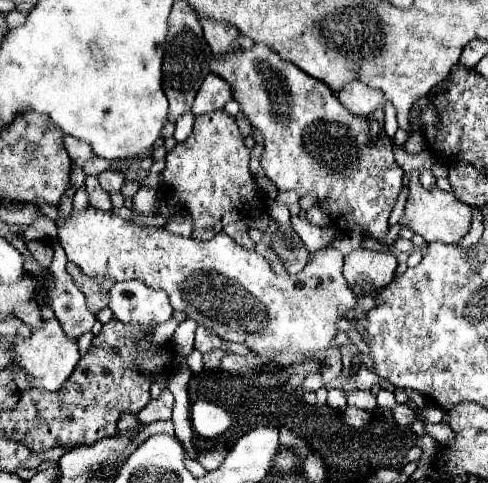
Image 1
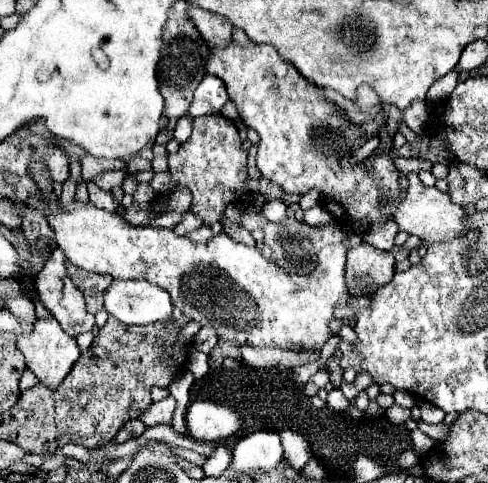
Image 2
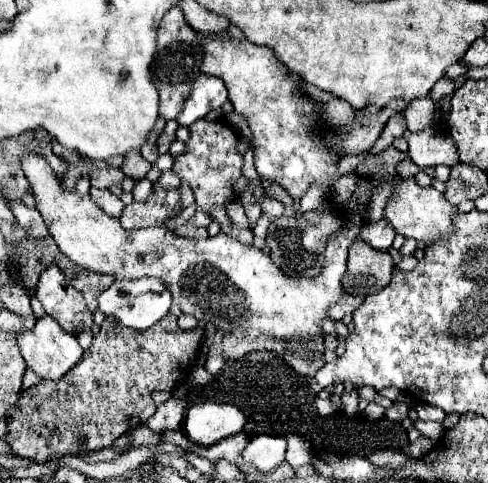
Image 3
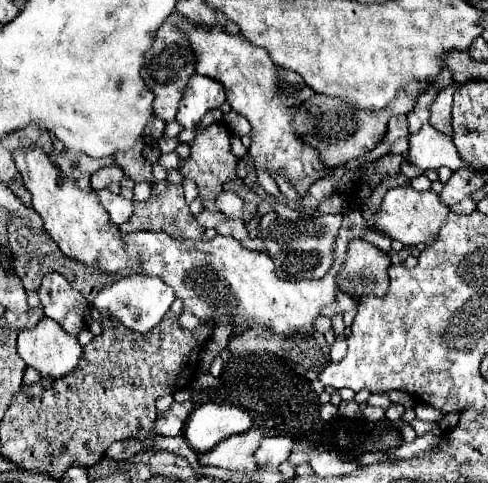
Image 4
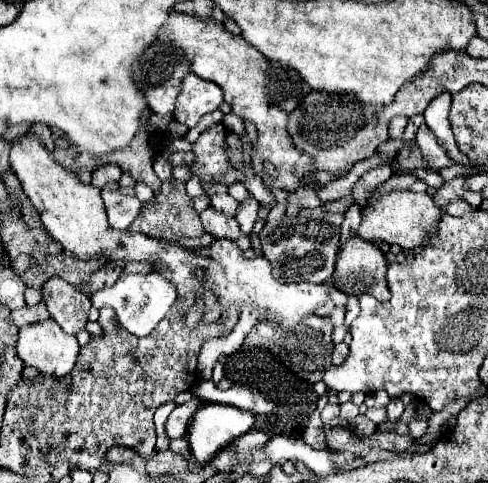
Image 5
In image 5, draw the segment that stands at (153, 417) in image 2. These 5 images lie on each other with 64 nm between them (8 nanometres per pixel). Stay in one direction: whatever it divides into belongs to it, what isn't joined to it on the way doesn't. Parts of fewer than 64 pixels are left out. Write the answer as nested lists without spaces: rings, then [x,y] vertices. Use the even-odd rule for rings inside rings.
[[[194,398],[182,406],[176,406],[172,410],[172,414],[168,416],[168,422],[166,422],[166,434],[168,438],[184,438],[186,436],[186,430],[190,426],[190,420],[192,416],[196,414],[196,410],[202,406],[202,400]]]

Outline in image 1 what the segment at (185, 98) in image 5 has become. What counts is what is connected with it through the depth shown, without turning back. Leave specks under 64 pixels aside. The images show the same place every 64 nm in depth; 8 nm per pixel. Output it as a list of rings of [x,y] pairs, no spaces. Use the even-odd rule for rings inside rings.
[[[210,74],[210,76],[206,76],[206,80],[202,82],[202,86],[196,94],[192,112],[196,116],[200,116],[200,114],[214,112],[214,110],[222,110],[230,98],[232,98],[232,92],[230,92],[228,82],[216,74]]]

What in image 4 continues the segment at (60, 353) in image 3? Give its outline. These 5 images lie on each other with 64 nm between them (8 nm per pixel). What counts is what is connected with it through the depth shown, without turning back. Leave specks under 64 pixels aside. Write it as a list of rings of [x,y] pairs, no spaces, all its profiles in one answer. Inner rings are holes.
[[[44,318],[34,328],[24,328],[18,332],[18,354],[28,366],[38,370],[42,376],[56,380],[70,374],[78,366],[78,360],[82,356],[82,346],[76,338],[66,334],[62,326],[56,324],[52,318]]]

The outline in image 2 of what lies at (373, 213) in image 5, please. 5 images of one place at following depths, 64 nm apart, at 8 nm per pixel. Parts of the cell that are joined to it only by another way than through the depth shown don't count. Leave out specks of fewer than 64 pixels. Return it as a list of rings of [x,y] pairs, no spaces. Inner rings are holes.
[[[410,174],[408,176],[408,188],[406,188],[406,196],[404,200],[398,204],[396,208],[396,224],[400,226],[402,232],[408,232],[408,234],[414,234],[418,236],[422,242],[426,244],[432,244],[432,242],[444,242],[444,240],[452,240],[456,236],[460,236],[464,232],[464,226],[462,226],[462,216],[466,212],[462,210],[462,206],[458,204],[452,204],[450,196],[440,192],[438,188],[426,188],[420,180],[418,180],[418,174]]]

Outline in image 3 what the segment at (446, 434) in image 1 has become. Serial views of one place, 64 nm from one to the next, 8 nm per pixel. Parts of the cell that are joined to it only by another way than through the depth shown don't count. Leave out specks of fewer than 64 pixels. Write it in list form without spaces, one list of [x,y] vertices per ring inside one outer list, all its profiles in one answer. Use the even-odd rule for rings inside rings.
[[[416,420],[414,422],[416,430],[422,434],[422,436],[428,436],[428,438],[440,438],[442,436],[442,424],[438,422],[422,422],[422,420]]]

